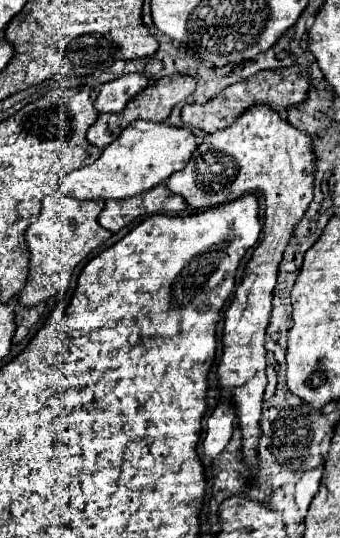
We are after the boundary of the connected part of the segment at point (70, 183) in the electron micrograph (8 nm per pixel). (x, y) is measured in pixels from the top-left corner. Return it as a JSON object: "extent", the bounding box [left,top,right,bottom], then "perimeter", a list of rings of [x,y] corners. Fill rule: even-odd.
{"extent":[60,121,196,199],"perimeter":[[[134,121],[120,137],[110,143],[102,155],[88,167],[72,171],[60,183],[60,191],[74,199],[128,199],[142,195],[164,183],[172,173],[182,171],[196,149],[190,129],[172,127],[168,123]]]}

